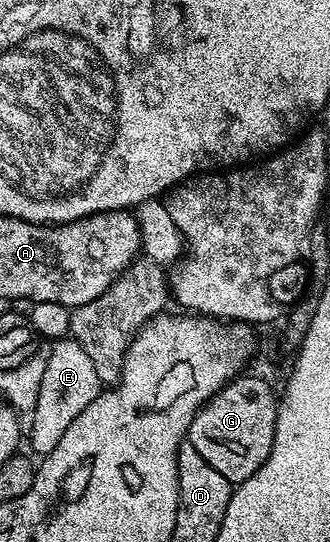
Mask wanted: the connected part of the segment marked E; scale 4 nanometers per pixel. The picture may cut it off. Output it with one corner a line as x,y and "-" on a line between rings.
70,336
57,339
51,343
52,351
43,359
46,373
42,376
42,388
38,388
38,404
34,408
34,416
30,419
32,426
32,450
36,456
54,452
58,448
58,440
66,433
66,428
82,416
82,412
100,395
102,383
98,372
94,372
94,364
90,356

